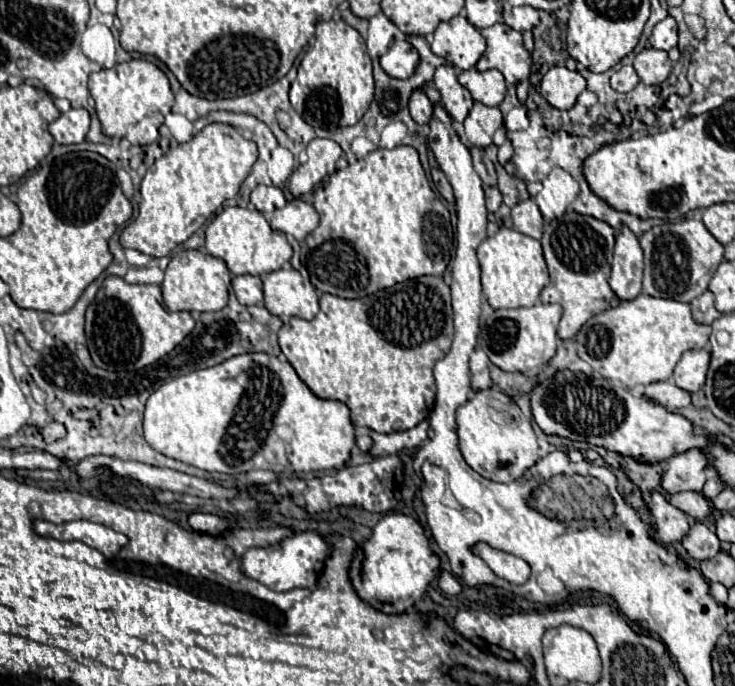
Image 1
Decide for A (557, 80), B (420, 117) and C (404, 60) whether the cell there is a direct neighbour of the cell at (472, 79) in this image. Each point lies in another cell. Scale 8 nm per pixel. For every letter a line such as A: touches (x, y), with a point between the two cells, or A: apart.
A: apart
B: apart
C: apart

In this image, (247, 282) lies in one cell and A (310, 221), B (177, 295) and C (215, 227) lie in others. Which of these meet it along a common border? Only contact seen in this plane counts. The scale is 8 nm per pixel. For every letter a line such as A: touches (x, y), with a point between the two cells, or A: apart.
A: apart
B: touches (231, 283)
C: touches (243, 274)

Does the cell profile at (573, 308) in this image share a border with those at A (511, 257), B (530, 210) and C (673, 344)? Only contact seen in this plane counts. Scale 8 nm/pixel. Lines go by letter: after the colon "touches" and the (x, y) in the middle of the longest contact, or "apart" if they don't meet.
A: touches (547, 270)
B: touches (542, 230)
C: touches (593, 315)

